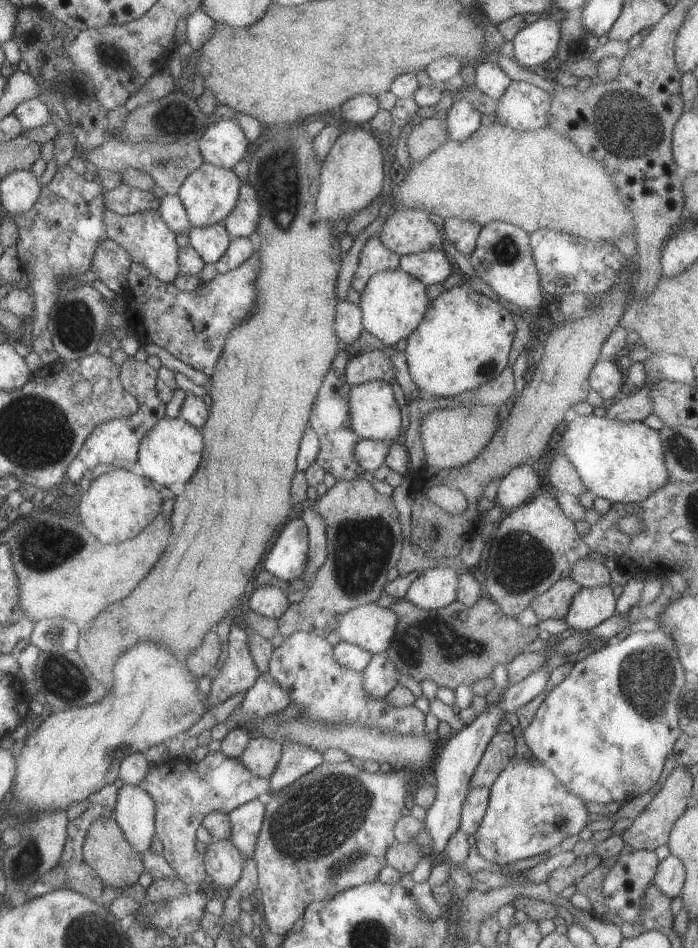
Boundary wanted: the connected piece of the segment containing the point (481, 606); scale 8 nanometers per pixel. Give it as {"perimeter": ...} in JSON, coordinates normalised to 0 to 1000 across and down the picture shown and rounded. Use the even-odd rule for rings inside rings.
{"perimeter":[[[686,630],[676,640],[663,639],[652,632],[626,643],[602,642],[585,633],[572,631],[557,642],[566,647],[569,658],[560,679],[552,687],[572,711],[590,713],[600,719],[615,716],[642,727],[650,727],[660,720],[675,723],[682,717],[703,715],[712,701],[729,700],[749,686],[749,681],[771,673],[769,659],[746,660],[736,652],[723,650],[708,633],[695,630]]]}

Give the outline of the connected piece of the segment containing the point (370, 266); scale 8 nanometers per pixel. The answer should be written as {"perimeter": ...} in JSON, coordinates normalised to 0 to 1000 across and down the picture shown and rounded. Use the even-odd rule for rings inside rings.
{"perimeter":[[[540,250],[526,252],[511,270],[503,303],[516,310],[532,290],[572,283],[572,271],[564,266],[556,265]]]}

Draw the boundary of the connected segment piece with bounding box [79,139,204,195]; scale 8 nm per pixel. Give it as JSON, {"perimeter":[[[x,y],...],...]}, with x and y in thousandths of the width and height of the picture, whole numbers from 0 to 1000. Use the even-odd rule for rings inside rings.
{"perimeter":[[[155,147],[148,154],[136,155],[126,161],[116,160],[122,165],[126,175],[135,180],[150,178],[152,180],[168,180],[179,178],[196,178],[213,184],[219,192],[232,198],[239,206],[251,206],[259,193],[274,181],[282,179],[292,171],[287,164],[282,150],[266,153],[256,151],[181,151],[165,147]]]}

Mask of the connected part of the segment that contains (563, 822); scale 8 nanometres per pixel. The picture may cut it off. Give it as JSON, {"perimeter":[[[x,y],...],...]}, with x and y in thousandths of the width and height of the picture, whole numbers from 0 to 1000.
{"perimeter":[[[735,797],[702,829],[695,859],[678,880],[683,899],[692,907],[723,914],[791,895],[798,897],[808,884],[828,879],[844,867],[837,846],[814,836],[772,803]]]}

